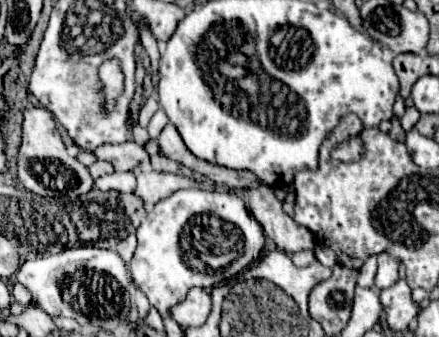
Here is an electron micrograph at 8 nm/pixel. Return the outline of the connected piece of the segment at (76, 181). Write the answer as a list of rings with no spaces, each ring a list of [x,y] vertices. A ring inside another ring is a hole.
[[[26,106],[24,124],[22,124],[22,146],[18,152],[18,180],[22,186],[34,194],[44,198],[70,196],[80,198],[94,188],[94,178],[88,168],[78,162],[78,158],[70,158],[66,152],[66,144],[56,128],[52,114],[46,108]]]

